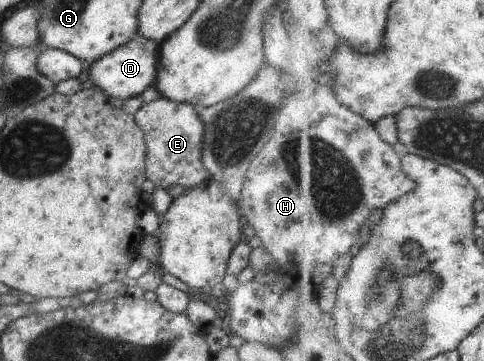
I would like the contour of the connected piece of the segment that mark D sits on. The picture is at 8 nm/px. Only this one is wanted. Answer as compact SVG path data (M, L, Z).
M135 36L131 41L123 43L115 51L105 53L100 60L86 66L84 76L93 81L94 86L99 87L107 97L114 99L128 99L139 96L149 85L155 81L155 73L159 65L160 43L145 39L145 37Z

